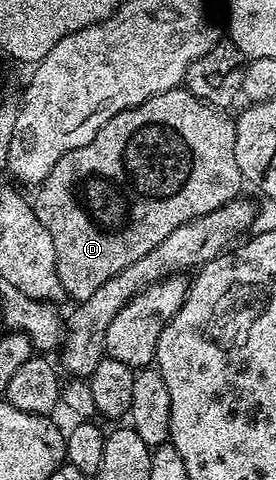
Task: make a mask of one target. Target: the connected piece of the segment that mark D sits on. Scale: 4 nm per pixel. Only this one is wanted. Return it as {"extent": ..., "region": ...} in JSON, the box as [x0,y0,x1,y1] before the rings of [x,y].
{"extent":[31,87,243,303],"region":[[[184,87],[163,91],[159,95],[115,115],[115,119],[106,123],[99,131],[99,135],[95,135],[95,139],[91,139],[91,143],[83,143],[83,147],[75,147],[71,151],[67,151],[59,159],[59,163],[55,163],[55,167],[51,167],[51,175],[47,175],[47,179],[42,185],[36,186],[37,198],[34,196],[31,204],[39,215],[39,223],[43,223],[43,227],[47,227],[47,231],[55,243],[57,274],[63,283],[66,294],[70,298],[74,297],[72,299],[74,302],[80,303],[91,299],[91,295],[95,295],[95,291],[99,291],[99,287],[103,287],[103,283],[107,283],[107,279],[119,275],[119,271],[123,271],[131,263],[143,259],[143,255],[147,255],[147,251],[159,247],[159,243],[163,243],[163,239],[167,239],[167,235],[171,235],[171,231],[175,231],[175,227],[196,217],[207,215],[207,211],[215,211],[215,207],[223,207],[223,203],[234,200],[240,194],[237,192],[240,191],[241,185],[243,186],[243,178],[239,171],[239,163],[235,163],[235,121],[232,116],[228,117],[227,114],[229,113],[201,101]]]}

